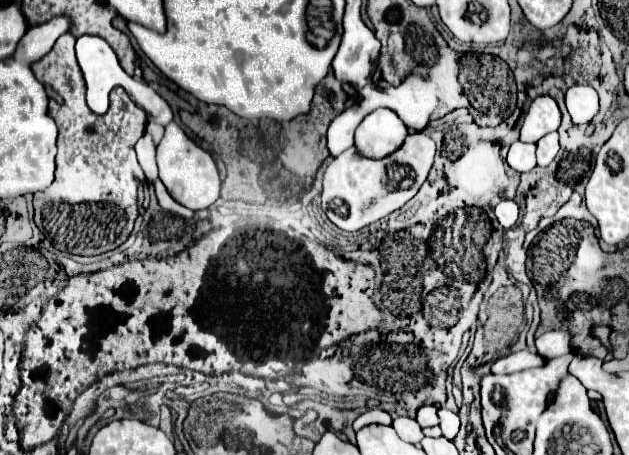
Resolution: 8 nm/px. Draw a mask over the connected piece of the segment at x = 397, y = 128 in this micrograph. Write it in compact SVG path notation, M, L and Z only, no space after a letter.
M376 109L364 117L356 129L354 147L362 157L388 157L408 137L408 127L392 109Z

